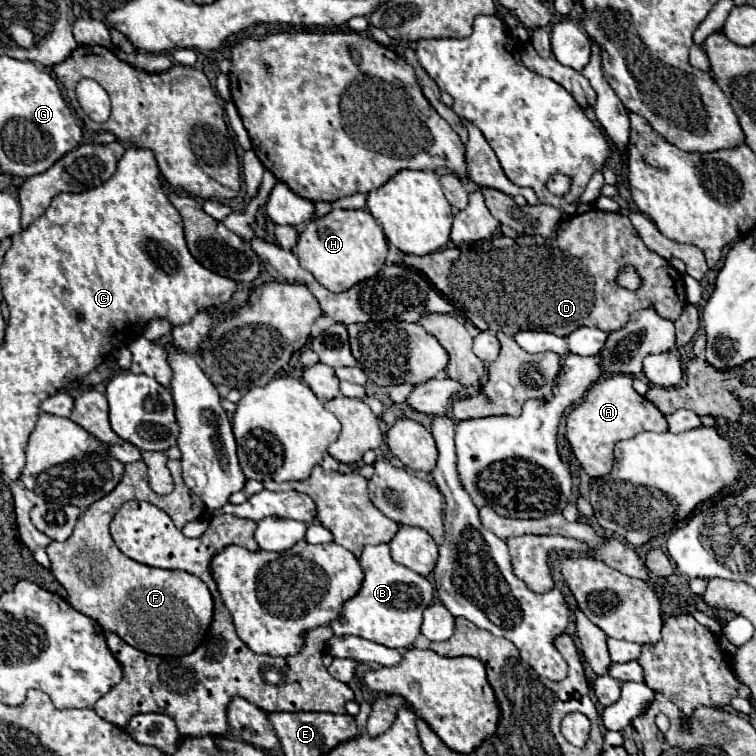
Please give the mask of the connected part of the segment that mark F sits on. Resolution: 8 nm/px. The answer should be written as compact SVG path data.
M170 459L166 465L174 479L174 491L158 495L148 485L148 469L144 461L126 463L122 481L102 501L96 501L82 513L74 533L64 541L52 541L46 553L52 561L52 573L58 583L68 591L68 605L86 617L94 619L104 631L120 635L128 645L150 655L186 655L192 653L204 639L212 621L212 595L208 587L186 571L168 571L142 565L126 557L112 541L108 531L116 511L132 499L148 501L166 511L176 527L184 527L188 521L200 519L206 505L200 497L194 497L182 481L180 461Z

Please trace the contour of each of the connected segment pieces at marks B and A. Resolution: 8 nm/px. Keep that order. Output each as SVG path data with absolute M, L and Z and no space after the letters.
M386 543L366 545L360 565L364 571L362 587L352 599L344 601L338 619L330 623L334 635L354 635L390 649L408 649L420 635L422 611L432 601L432 585L422 575L394 563Z
M622 373L598 379L586 391L586 397L582 397L582 401L576 403L566 415L566 439L572 447L572 453L590 477L602 477L610 473L614 463L614 443L630 439L642 431L668 431L666 417L650 401L644 401L644 397L638 395L632 389L632 377Z

